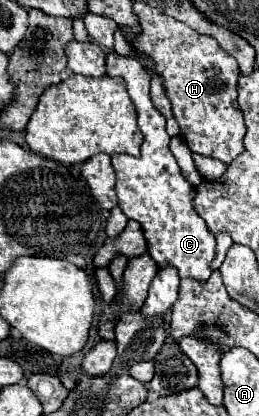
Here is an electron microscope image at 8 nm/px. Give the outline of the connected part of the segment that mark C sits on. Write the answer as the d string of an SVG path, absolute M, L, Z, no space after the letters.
M116 52L106 54L106 74L120 76L126 82L128 96L134 102L138 114L138 128L144 136L140 146L140 156L128 154L112 154L112 166L116 170L116 196L120 210L140 222L144 236L148 240L148 254L156 262L160 270L166 266L174 266L180 278L196 278L208 280L212 274L212 260L216 256L216 240L208 230L206 222L194 210L194 194L196 188L182 176L176 158L172 156L166 134L166 120L154 108L150 100L150 74L142 68L142 64L134 58L124 58Z

